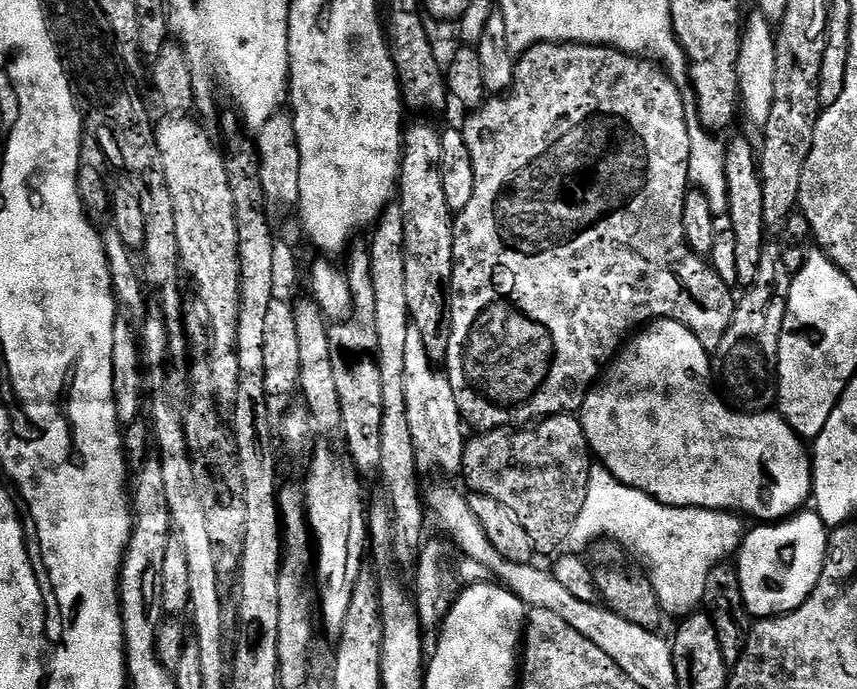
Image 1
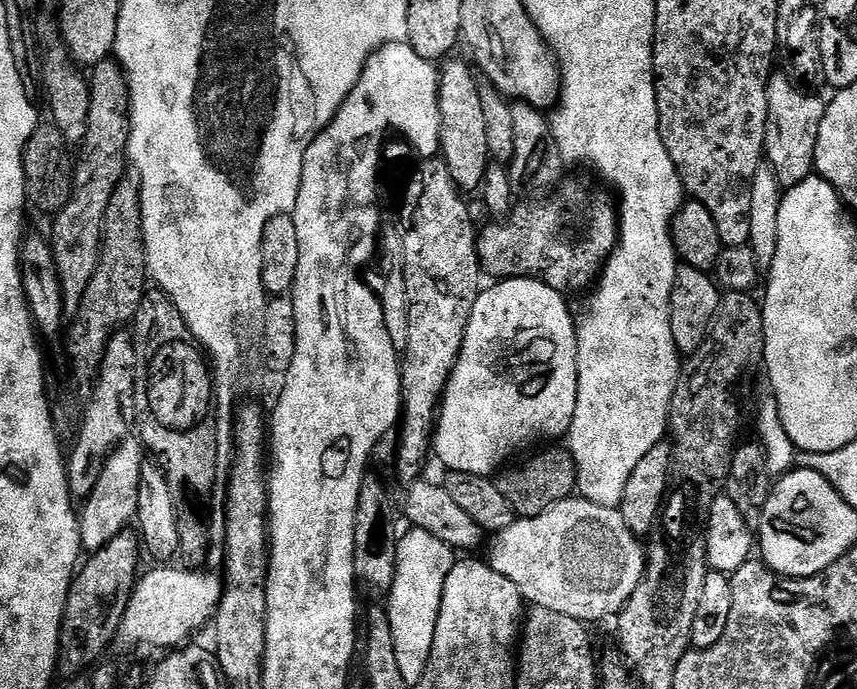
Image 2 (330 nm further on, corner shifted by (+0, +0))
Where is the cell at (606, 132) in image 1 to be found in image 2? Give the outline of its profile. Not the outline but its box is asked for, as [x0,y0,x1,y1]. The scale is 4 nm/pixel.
[476,184,620,294]

